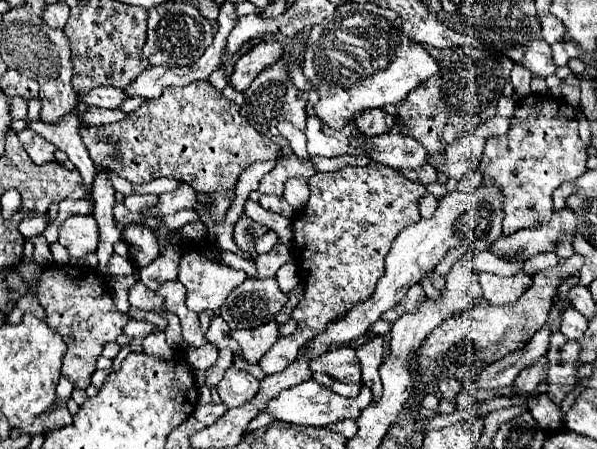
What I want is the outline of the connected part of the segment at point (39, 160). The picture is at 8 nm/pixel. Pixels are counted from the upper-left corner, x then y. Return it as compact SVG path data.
M25 129L19 133L19 139L27 151L27 155L31 157L31 161L35 165L43 165L49 161L55 161L53 153L55 153L55 145L49 143L45 137L41 137L39 133L35 133L33 129Z

